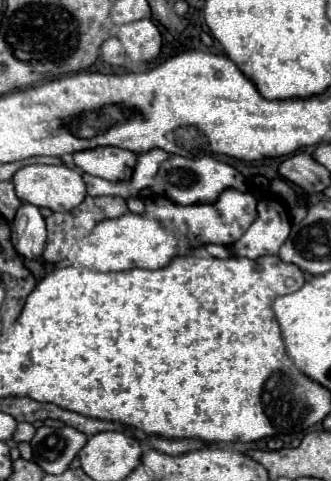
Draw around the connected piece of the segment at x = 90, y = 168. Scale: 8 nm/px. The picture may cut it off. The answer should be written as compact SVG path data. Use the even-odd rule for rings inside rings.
M106 145L106 147L76 151L74 163L84 173L90 173L108 181L120 181L132 175L132 167L136 165L136 155L132 151Z

